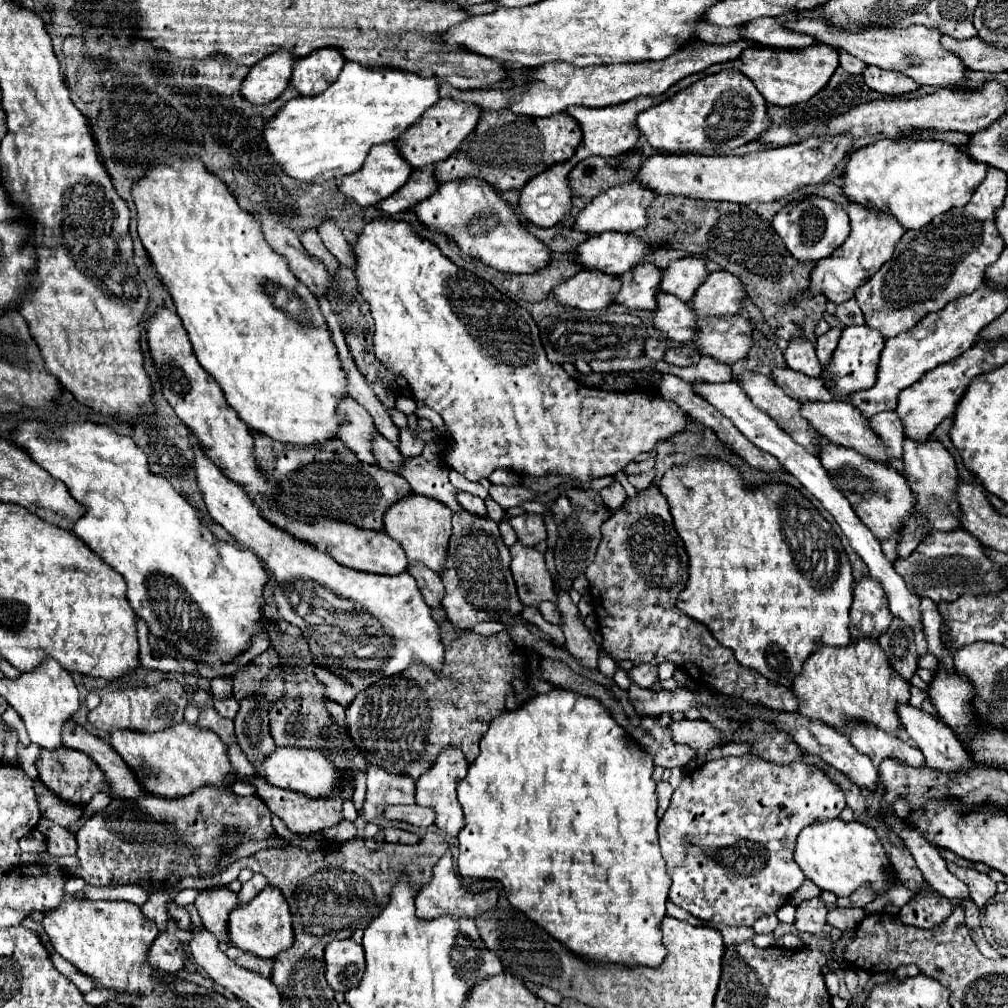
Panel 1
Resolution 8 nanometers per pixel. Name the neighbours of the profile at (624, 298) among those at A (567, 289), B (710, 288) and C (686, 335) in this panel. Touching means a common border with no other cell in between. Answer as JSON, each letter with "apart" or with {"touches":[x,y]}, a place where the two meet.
{"A":{"touches":[618,289]},"B":"apart","C":{"touches":[655,300]}}

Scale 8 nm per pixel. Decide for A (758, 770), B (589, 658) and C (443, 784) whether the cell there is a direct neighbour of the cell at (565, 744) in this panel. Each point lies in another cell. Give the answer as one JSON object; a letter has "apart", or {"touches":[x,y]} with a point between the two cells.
{"A":{"touches":[664,860]},"B":"apart","C":{"touches":[460,803]}}

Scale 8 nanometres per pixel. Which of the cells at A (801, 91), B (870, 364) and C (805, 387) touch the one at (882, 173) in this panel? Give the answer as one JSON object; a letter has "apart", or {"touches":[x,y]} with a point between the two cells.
{"A":"apart","B":"apart","C":"apart"}

